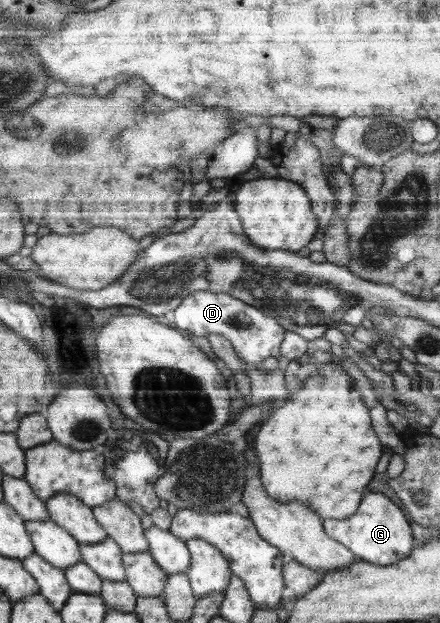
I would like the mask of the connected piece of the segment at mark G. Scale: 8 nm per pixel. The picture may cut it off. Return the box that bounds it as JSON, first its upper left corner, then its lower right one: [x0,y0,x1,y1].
[323,491,415,566]

